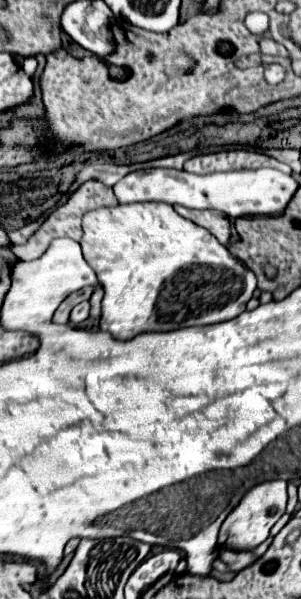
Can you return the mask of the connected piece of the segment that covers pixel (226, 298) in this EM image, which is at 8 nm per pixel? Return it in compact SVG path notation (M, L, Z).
M134 203L134 205L116 205L116 207L94 209L88 215L84 215L84 237L82 237L80 245L84 251L84 259L96 271L98 281L104 289L100 329L108 331L114 339L120 339L120 341L128 341L128 339L132 339L140 333L148 333L148 331L176 331L176 329L194 327L194 325L212 325L212 323L220 323L220 321L230 321L246 311L246 303L252 299L252 293L256 291L256 275L240 259L236 259L212 233L208 233L206 229L198 227L196 223L180 217L174 211L174 207L166 205L166 203Z

